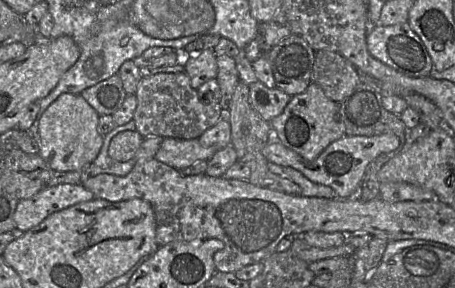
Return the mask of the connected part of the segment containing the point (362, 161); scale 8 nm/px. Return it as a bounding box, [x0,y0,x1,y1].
[262,130,399,199]

